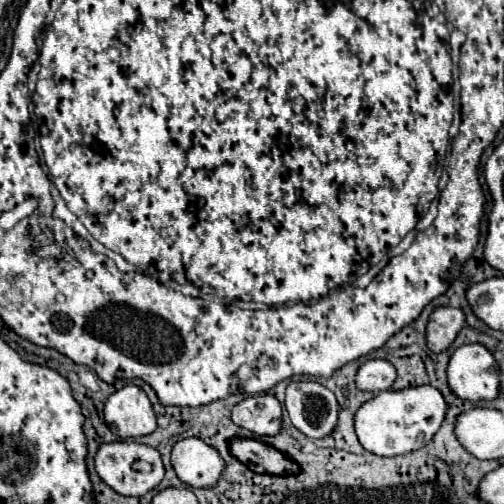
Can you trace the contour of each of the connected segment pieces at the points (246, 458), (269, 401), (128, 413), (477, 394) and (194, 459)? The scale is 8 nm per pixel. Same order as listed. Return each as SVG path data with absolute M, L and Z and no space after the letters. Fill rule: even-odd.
M232 438L228 442L230 454L248 466L252 472L260 474L294 474L298 466L288 460L282 452L274 450L272 446L254 440L254 438Z
M248 396L232 408L232 422L256 436L274 436L282 424L282 408L276 396Z
M124 386L110 394L104 404L104 418L120 438L138 438L156 430L152 404L138 386Z
M482 344L456 348L448 368L448 386L462 400L494 400L498 396L498 364Z
M184 438L172 448L172 468L184 484L192 488L210 488L218 482L224 460L200 438Z

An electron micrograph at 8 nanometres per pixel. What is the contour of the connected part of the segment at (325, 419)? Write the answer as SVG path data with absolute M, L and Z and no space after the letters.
M312 380L290 382L286 388L284 404L292 424L310 438L324 438L336 426L338 418L336 396L318 382Z

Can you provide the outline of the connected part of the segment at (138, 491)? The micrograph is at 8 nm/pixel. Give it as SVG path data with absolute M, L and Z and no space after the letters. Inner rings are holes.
M108 442L100 444L94 466L102 482L106 482L112 490L122 496L144 496L148 490L156 488L164 476L164 466L160 460L160 452L152 446L138 444L138 442Z

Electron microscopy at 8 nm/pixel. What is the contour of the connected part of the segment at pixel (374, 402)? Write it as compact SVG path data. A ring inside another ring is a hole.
M410 386L404 390L382 390L364 402L354 414L354 430L360 444L376 456L398 456L426 446L440 428L446 414L442 394L432 386Z

